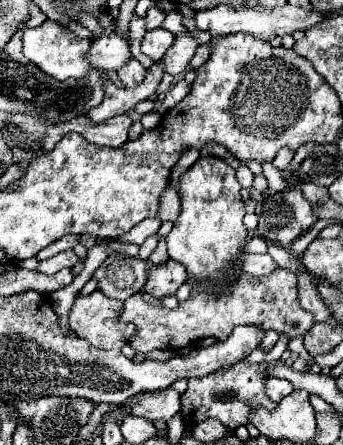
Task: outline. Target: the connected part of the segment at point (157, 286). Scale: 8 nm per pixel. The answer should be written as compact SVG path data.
M168 259L168 261L164 261L164 263L160 263L148 271L144 291L152 297L162 299L166 295L176 295L178 287L184 285L186 279L188 279L186 267L178 261Z

